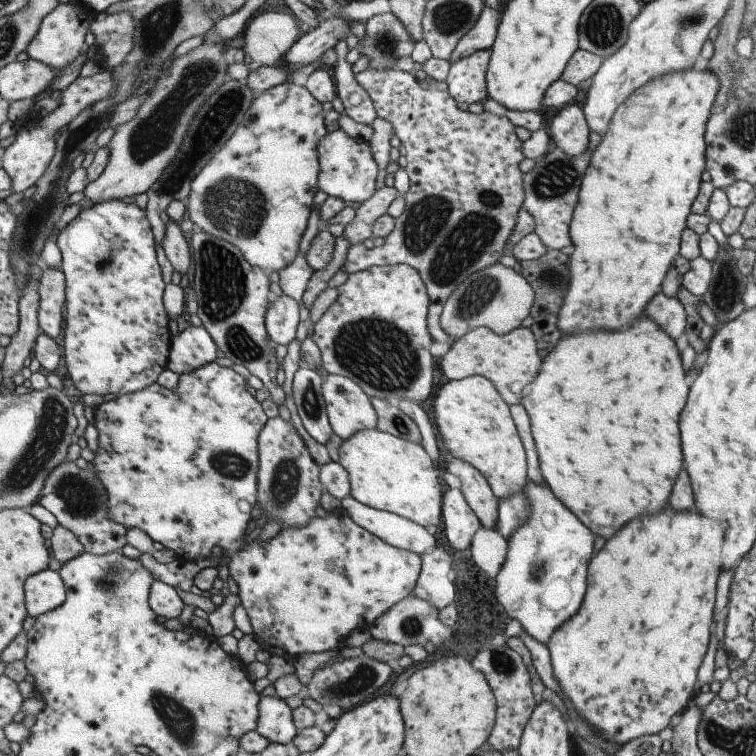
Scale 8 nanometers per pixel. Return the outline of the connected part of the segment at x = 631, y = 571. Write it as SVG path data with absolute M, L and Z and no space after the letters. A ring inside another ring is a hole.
M670 506L654 516L638 516L636 520L630 520L628 526L620 528L614 536L610 536L604 544L604 548L598 552L598 556L590 562L588 568L588 588L584 602L574 618L565 622L548 641L547 647L551 654L551 665L557 683L560 683L561 691L569 698L569 703L577 710L577 715L593 728L600 731L605 739L614 741L624 746L631 740L641 736L658 734L667 726L670 726L670 718L678 712L682 712L691 704L694 698L696 675L702 660L708 652L710 628L713 628L712 610L714 610L714 594L716 594L716 581L720 574L722 543L724 542L726 528L718 524L718 520L710 520L700 516L694 510L688 512L676 512Z

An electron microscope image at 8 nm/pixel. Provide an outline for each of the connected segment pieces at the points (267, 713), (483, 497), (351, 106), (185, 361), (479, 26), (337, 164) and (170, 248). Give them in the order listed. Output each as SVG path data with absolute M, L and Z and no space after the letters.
M278 695L259 698L259 720L255 731L270 743L292 744L298 730L293 721L293 708Z
M449 458L450 464L442 470L448 470L458 476L461 482L461 492L481 526L494 529L499 513L499 499L493 493L488 481L467 461Z
M345 38L334 46L334 50L337 54L337 63L334 67L335 87L337 96L343 102L344 113L356 122L371 125L377 117L377 112L370 95L355 79L352 65L346 61L349 48Z
M191 325L170 337L169 357L165 368L178 374L189 373L214 362L219 348L211 334L203 327Z
M486 5L476 24L458 41L456 48L447 61L452 64L462 60L464 57L472 56L472 53L490 49L493 45L500 19L500 9L491 9Z
M340 128L331 133L326 132L317 145L317 155L320 165L318 190L326 192L330 197L360 204L376 192L379 170L371 146L366 141L354 139Z
M172 220L166 223L162 246L170 264L180 274L186 273L193 262L188 243L184 237L179 223Z

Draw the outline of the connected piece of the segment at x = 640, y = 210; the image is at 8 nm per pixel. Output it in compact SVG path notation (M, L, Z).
M692 67L688 70L671 72L670 75L662 75L658 79L649 80L649 83L634 91L616 108L616 112L612 115L608 125L608 130L601 137L598 146L592 151L580 187L580 200L578 200L578 206L574 210L574 218L572 218L572 226L570 226L570 238L574 244L574 252L570 258L570 272L572 272L570 288L572 290L568 292L564 306L560 310L558 328L562 328L562 332L584 332L584 330L596 330L596 328L624 330L626 322L632 318L636 320L644 312L646 302L653 299L655 294L661 291L665 274L679 254L681 232L687 227L687 218L691 213L692 203L699 193L700 176L705 170L705 130L719 88L719 78L712 69L695 70Z

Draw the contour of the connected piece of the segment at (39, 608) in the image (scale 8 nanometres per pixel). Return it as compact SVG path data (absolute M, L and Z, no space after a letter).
M46 569L30 576L24 584L27 616L37 617L60 606L67 595L67 588L58 572Z

